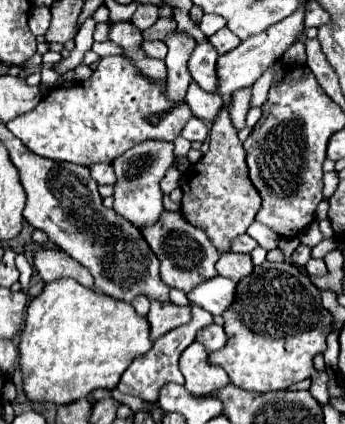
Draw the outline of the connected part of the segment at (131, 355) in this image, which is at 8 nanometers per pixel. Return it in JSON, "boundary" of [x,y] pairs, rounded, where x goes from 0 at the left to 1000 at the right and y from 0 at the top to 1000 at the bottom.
{"boundary":[[[174,656],[128,675],[122,693],[75,726],[70,778],[58,788],[58,868],[70,882],[70,925],[87,943],[203,953],[249,939],[278,915],[330,915],[377,854],[441,821],[435,764],[383,717],[330,708],[272,679],[249,679],[209,656]]]}

